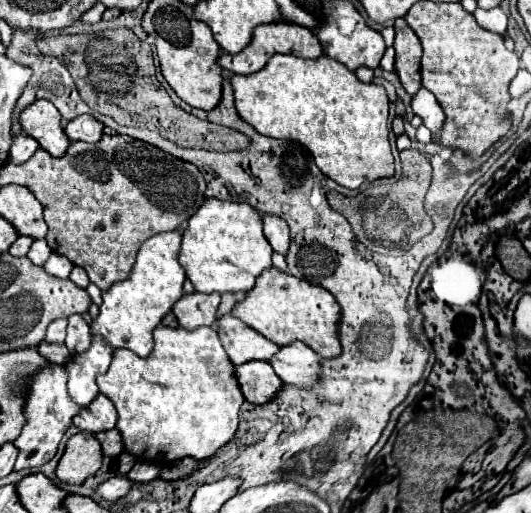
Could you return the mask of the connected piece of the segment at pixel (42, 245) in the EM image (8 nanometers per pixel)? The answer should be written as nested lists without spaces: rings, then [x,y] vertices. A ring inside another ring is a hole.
[[[35,240],[33,246],[31,246],[31,250],[29,250],[29,254],[27,254],[27,258],[29,258],[35,266],[43,266],[45,260],[49,258],[49,254],[51,254],[51,248],[47,246],[47,242],[45,242],[45,240]]]

